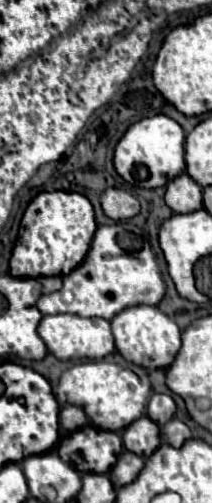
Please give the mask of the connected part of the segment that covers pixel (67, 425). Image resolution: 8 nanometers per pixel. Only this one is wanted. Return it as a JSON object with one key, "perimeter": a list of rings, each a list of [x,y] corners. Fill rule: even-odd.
{"perimeter":[[[63,406],[59,412],[59,422],[67,432],[79,430],[79,428],[87,426],[87,414],[83,414],[83,410],[79,406]]]}

